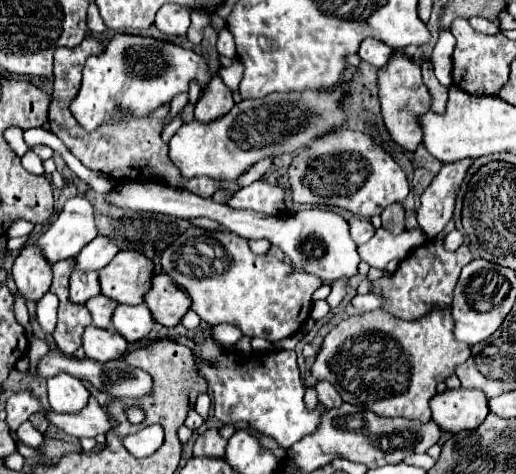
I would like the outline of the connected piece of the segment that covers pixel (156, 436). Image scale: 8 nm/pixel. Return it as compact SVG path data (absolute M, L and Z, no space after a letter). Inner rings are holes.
M149 425L137 431L135 435L123 437L123 445L133 457L149 457L161 447L161 443L163 443L161 425Z

